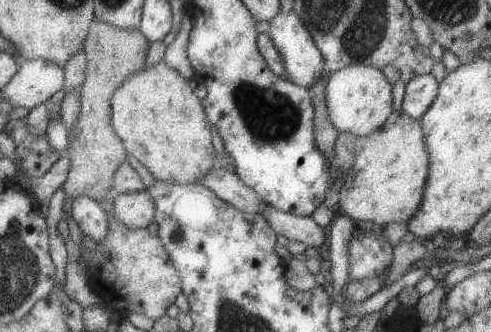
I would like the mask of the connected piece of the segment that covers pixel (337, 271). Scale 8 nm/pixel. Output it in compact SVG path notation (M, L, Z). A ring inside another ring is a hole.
M335 213L330 227L325 254L331 261L331 273L333 282L328 286L330 290L343 291L351 280L349 276L349 243L355 223L346 214Z

